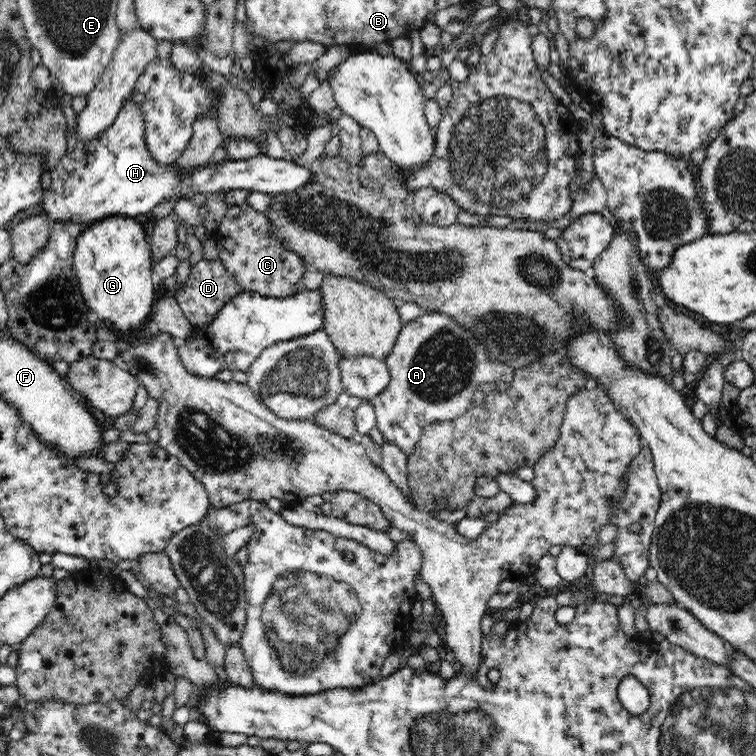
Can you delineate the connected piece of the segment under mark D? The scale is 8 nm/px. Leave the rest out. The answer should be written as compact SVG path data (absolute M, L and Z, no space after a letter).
M202 260L198 264L191 266L190 276L188 280L177 291L175 291L175 299L181 306L185 317L191 322L192 326L208 326L209 322L219 313L219 310L236 296L242 292L240 285L236 284L236 279L231 277L228 270L225 270L224 264L218 260Z

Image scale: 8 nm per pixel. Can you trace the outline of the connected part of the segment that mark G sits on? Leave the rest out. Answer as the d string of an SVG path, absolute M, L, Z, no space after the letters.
M112 217L88 226L77 239L73 262L84 304L98 314L98 320L106 324L104 328L114 328L114 332L140 332L146 327L154 304L154 284L150 279L154 263L149 236L140 222L136 222L135 218Z

